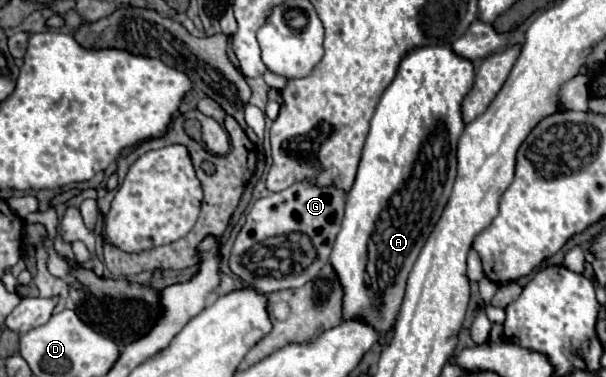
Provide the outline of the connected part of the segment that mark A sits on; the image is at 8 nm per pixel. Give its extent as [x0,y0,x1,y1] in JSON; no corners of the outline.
[330,46,472,336]

